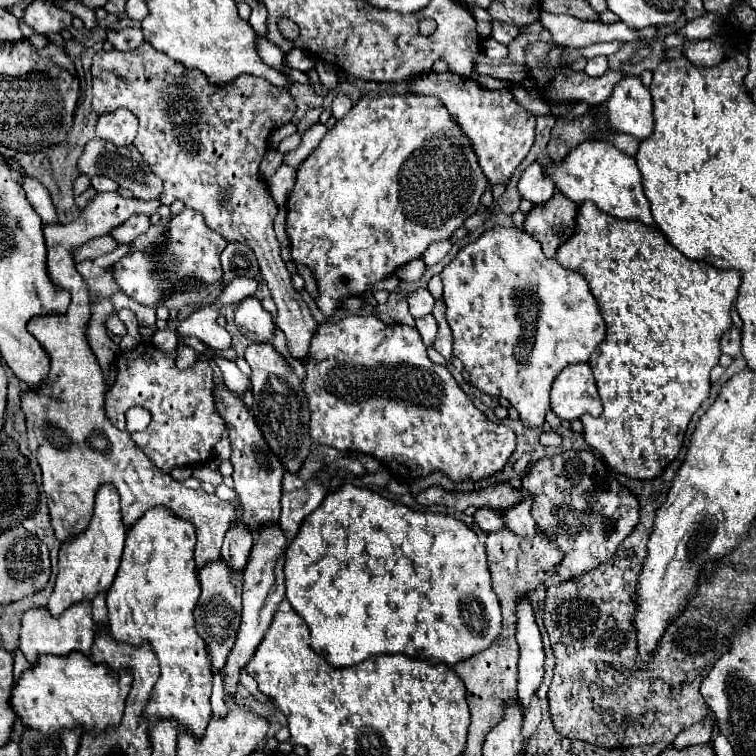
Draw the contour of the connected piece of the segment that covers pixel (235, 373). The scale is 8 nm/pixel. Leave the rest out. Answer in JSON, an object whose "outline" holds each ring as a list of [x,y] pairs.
{"outline":[[[219,355],[214,356],[213,359],[214,362],[220,366],[222,374],[224,374],[224,384],[226,384],[232,392],[244,394],[244,390],[248,390],[248,386],[250,386],[248,376],[244,376],[232,360],[226,360],[226,358],[222,358],[222,356]]]}

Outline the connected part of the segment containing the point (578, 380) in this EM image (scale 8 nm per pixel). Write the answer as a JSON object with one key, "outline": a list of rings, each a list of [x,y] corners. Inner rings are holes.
{"outline":[[[588,364],[566,366],[552,384],[552,410],[560,420],[578,420],[582,414],[600,416],[602,400]]]}

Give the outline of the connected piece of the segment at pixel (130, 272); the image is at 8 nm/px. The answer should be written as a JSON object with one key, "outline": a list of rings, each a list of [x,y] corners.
{"outline":[[[184,208],[180,216],[172,216],[172,220],[168,222],[166,238],[168,242],[166,242],[164,254],[152,256],[150,252],[136,250],[134,254],[126,254],[114,266],[114,278],[124,290],[124,294],[144,306],[156,308],[164,292],[170,286],[174,286],[180,278],[198,278],[202,282],[216,282],[222,278],[220,254],[228,242],[206,226],[202,214],[198,214],[196,210]]]}

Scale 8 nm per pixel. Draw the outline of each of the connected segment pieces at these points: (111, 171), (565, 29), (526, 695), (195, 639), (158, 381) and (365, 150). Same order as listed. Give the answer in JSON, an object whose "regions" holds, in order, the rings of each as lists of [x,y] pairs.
{"regions":[[[[94,138],[86,144],[84,154],[78,160],[78,168],[82,174],[88,174],[88,176],[102,174],[102,176],[116,180],[118,186],[128,188],[134,194],[134,198],[138,198],[138,200],[156,200],[162,192],[162,180],[150,170],[150,166],[144,162],[142,154],[136,150],[136,146],[120,146],[118,148],[108,140]]],[[[542,12],[538,20],[554,38],[556,44],[562,46],[572,46],[572,48],[584,48],[590,44],[598,42],[610,42],[610,40],[620,40],[620,42],[634,42],[638,38],[642,40],[652,40],[658,34],[658,28],[644,28],[644,30],[630,30],[624,22],[614,22],[614,24],[602,24],[598,20],[580,20],[574,16],[564,16],[564,14],[550,14]]],[[[520,596],[516,602],[516,642],[520,648],[516,700],[520,708],[526,712],[532,702],[532,696],[538,692],[538,686],[544,678],[542,638],[534,622],[530,600],[526,596]]],[[[154,506],[146,510],[146,514],[128,528],[122,564],[106,594],[106,604],[108,604],[108,618],[112,620],[110,634],[116,640],[132,646],[138,646],[144,640],[148,640],[160,660],[160,678],[156,682],[156,688],[152,690],[152,698],[144,714],[148,718],[168,718],[168,716],[176,718],[184,730],[188,730],[194,736],[202,736],[212,714],[210,710],[212,672],[210,672],[204,640],[196,634],[196,622],[194,622],[194,606],[200,596],[194,548],[196,548],[196,530],[190,524],[190,520],[178,518],[174,516],[174,512],[162,506],[158,508]]],[[[142,342],[130,352],[122,352],[116,360],[116,382],[106,392],[106,414],[118,430],[126,428],[124,414],[132,406],[142,406],[152,414],[148,428],[144,432],[132,432],[130,438],[166,474],[176,466],[210,460],[214,444],[224,432],[222,418],[218,418],[212,402],[214,380],[210,364],[200,360],[190,370],[178,370],[174,356],[174,352],[162,352],[150,342]]],[[[384,96],[384,98],[362,98],[358,104],[354,104],[354,108],[336,122],[336,126],[332,130],[326,132],[326,136],[322,138],[322,142],[318,144],[318,148],[300,164],[298,168],[298,176],[296,176],[296,186],[288,196],[288,218],[286,218],[286,232],[290,238],[290,248],[292,248],[292,260],[300,262],[304,266],[308,266],[318,282],[318,308],[330,316],[338,304],[340,298],[346,296],[356,296],[362,294],[364,290],[368,290],[374,282],[390,276],[398,266],[420,258],[422,252],[436,240],[448,240],[450,234],[462,226],[462,222],[472,216],[478,206],[480,206],[480,196],[488,184],[486,176],[482,174],[482,170],[478,168],[478,160],[474,158],[474,150],[470,150],[470,142],[466,142],[466,138],[462,138],[462,134],[458,134],[458,128],[452,126],[450,122],[450,114],[446,114],[446,108],[442,106],[442,102],[438,102],[438,98],[430,98],[430,96]]]]}

